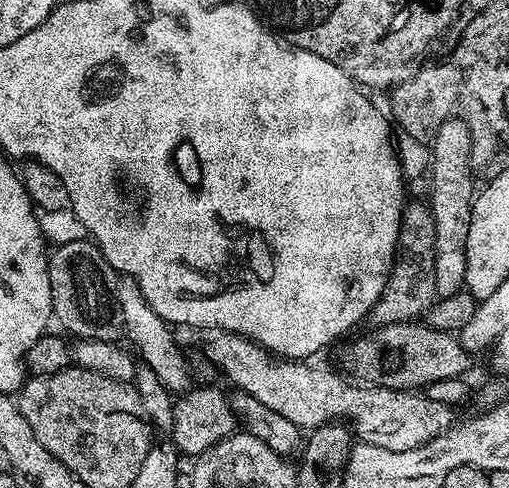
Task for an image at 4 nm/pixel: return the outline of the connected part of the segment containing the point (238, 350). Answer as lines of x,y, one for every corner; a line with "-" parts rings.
216,333
213,336
208,351
220,362
225,377
234,385
232,387
246,391
298,428
315,429
323,423
347,421
359,442
391,451
405,451
421,447
453,426
453,408
430,401
427,394
392,391
375,385
355,387
324,367
311,367
308,361
277,357
246,335

